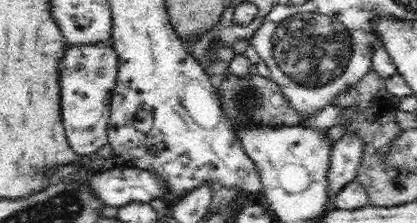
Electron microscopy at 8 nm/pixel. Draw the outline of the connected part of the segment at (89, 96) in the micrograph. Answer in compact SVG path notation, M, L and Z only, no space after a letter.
M111 38L89 45L67 45L59 61L62 123L68 145L79 156L93 156L108 143L111 95L117 83L118 55Z

